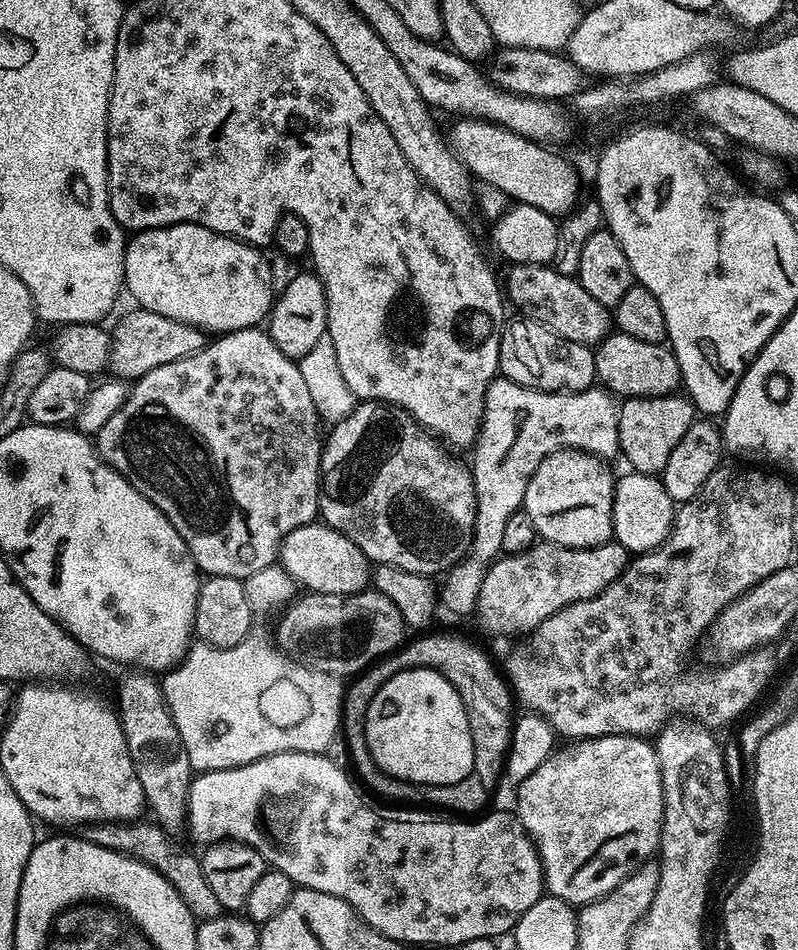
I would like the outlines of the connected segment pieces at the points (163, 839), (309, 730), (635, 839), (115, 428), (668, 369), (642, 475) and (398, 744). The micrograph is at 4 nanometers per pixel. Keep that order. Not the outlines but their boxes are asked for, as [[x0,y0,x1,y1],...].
[[78,818,222,920],[163,642,345,773],[514,736,664,906],[98,327,322,581],[594,331,681,398],[612,471,676,554],[364,668,474,784]]

